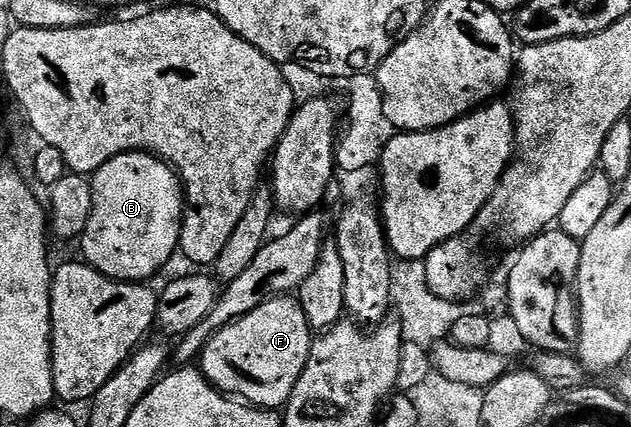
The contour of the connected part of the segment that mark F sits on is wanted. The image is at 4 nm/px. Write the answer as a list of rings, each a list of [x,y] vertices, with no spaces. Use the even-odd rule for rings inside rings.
[[[291,295],[280,296],[276,300],[267,300],[265,304],[258,306],[258,310],[215,332],[198,357],[198,367],[205,378],[221,392],[258,408],[280,410],[287,405],[290,394],[306,366],[313,339],[313,329],[308,327],[299,299]]]

